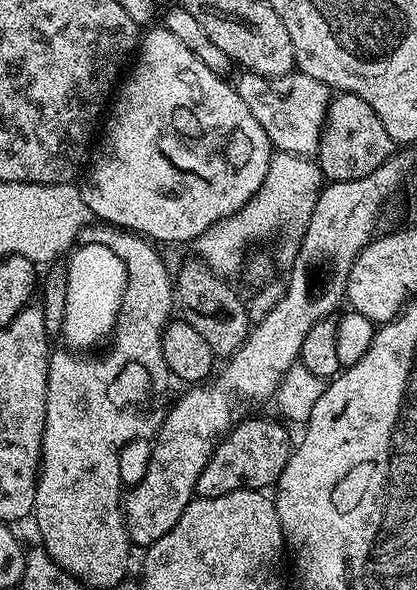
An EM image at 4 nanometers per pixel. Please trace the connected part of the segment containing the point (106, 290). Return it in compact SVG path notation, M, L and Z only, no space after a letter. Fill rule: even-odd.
M98 243L80 244L69 258L62 334L71 349L90 350L115 329L128 288L128 265L114 250Z

